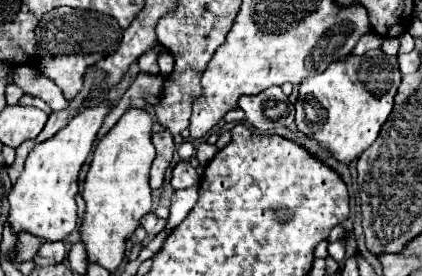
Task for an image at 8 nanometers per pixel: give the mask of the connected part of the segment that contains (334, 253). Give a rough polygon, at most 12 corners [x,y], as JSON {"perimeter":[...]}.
{"perimeter":[[349,232],[342,239],[328,245],[328,256],[334,260],[345,257]]}

